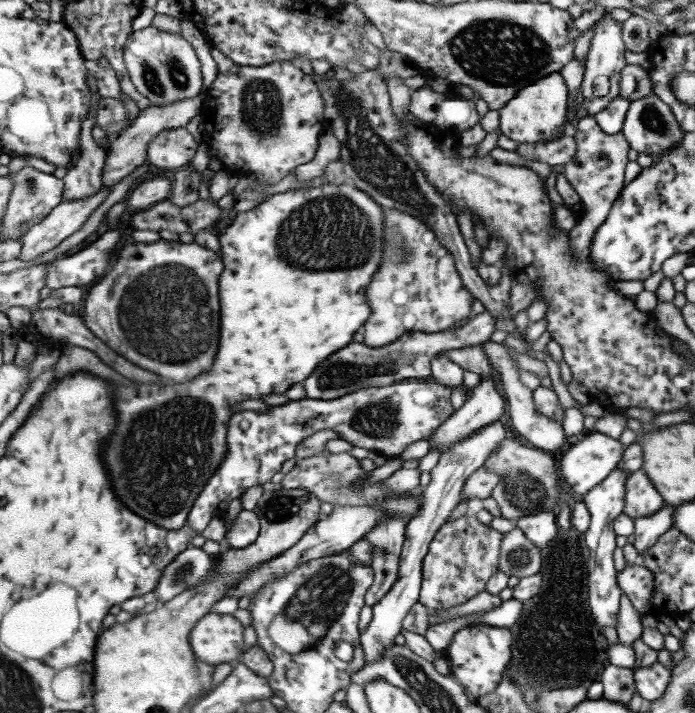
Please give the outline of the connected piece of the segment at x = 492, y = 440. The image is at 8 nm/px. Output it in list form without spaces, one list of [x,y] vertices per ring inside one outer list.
[[[495,422],[495,424],[479,430],[477,434],[471,434],[471,438],[457,442],[453,448],[449,448],[447,452],[441,454],[439,466],[431,472],[433,480],[427,486],[425,494],[421,496],[423,508],[407,526],[407,542],[405,542],[403,556],[401,556],[399,582],[375,606],[375,618],[373,618],[369,630],[365,630],[361,634],[361,642],[363,642],[363,648],[365,648],[365,666],[371,664],[371,662],[377,662],[377,660],[383,660],[383,654],[397,644],[397,636],[403,634],[405,618],[421,602],[423,566],[425,566],[425,558],[431,552],[431,544],[433,544],[437,532],[447,524],[447,518],[457,508],[457,504],[463,500],[463,494],[465,494],[465,488],[467,488],[467,482],[471,480],[471,476],[475,472],[479,472],[479,468],[483,468],[487,464],[487,460],[491,460],[491,456],[503,446],[503,440],[505,440],[503,422]]]

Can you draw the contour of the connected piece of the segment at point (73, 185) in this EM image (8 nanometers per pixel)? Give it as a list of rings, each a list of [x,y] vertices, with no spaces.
[[[97,108],[89,112],[87,120],[81,126],[81,136],[79,136],[79,146],[81,146],[81,156],[77,158],[75,166],[67,172],[65,180],[65,202],[73,200],[85,200],[95,196],[97,192],[103,190],[103,172],[107,164],[107,150],[101,150],[93,138],[91,130],[97,126]]]

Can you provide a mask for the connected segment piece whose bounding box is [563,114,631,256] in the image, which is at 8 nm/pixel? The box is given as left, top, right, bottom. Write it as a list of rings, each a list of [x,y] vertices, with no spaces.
[[[581,114],[577,122],[573,124],[573,130],[575,130],[573,138],[575,138],[577,150],[575,150],[573,160],[563,166],[563,176],[567,178],[569,186],[579,194],[579,204],[583,206],[583,212],[581,216],[575,216],[577,224],[567,232],[567,240],[569,240],[569,248],[573,256],[583,256],[591,246],[595,230],[603,224],[613,202],[619,198],[619,192],[625,186],[623,168],[631,160],[631,148],[621,132],[613,136],[605,134],[597,126],[597,120],[593,116]]]

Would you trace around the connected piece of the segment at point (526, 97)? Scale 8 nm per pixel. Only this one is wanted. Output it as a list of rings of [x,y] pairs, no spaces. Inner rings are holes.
[[[559,72],[519,90],[517,96],[501,110],[501,134],[517,144],[545,144],[561,140],[567,126],[567,98],[567,84]]]

